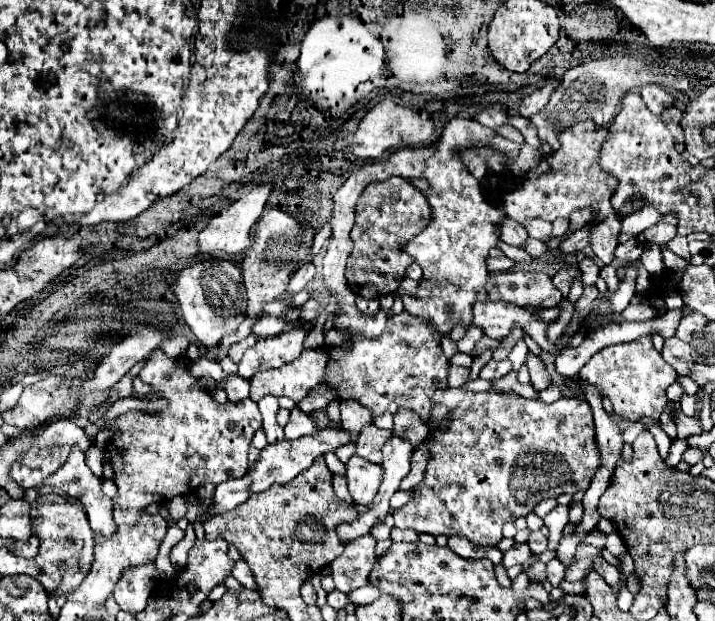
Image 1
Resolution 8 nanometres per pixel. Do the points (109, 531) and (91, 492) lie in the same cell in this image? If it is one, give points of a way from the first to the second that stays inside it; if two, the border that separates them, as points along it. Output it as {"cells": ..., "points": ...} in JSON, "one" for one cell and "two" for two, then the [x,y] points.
{"cells":"one","points":[[99,512]]}

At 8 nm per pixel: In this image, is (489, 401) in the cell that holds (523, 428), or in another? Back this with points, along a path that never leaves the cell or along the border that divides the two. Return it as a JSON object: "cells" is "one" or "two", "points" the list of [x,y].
{"cells":"one","points":[[502,421]]}

